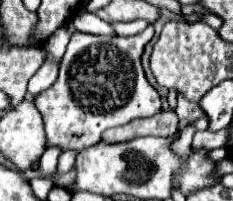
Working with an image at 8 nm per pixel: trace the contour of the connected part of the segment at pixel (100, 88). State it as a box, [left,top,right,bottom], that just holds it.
[34,29,162,153]

